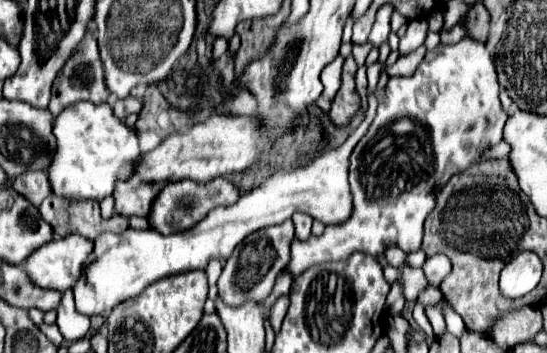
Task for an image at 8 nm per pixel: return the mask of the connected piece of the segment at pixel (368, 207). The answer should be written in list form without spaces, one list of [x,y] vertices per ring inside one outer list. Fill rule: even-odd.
[[[464,37],[456,45],[440,45],[434,51],[428,51],[412,77],[392,77],[388,81],[384,101],[378,105],[378,113],[370,129],[354,147],[354,153],[350,157],[354,217],[350,217],[346,225],[326,227],[320,237],[310,235],[306,241],[294,239],[290,245],[290,261],[286,265],[286,271],[292,277],[298,277],[312,265],[326,261],[342,261],[356,251],[378,257],[390,245],[396,245],[402,251],[420,249],[424,219],[434,209],[434,189],[438,185],[442,187],[454,173],[460,173],[462,169],[466,169],[466,165],[474,163],[480,153],[488,149],[488,145],[500,143],[502,125],[506,117],[508,115],[502,111],[498,99],[496,69],[484,43]],[[398,119],[410,119],[410,131],[402,133],[398,131],[398,127],[388,127]]]

